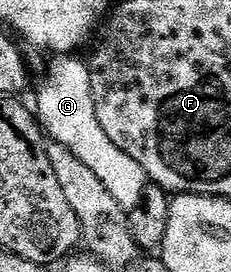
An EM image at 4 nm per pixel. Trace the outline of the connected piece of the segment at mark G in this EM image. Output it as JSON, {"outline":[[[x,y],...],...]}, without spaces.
{"outline":[[[57,54],[49,64],[49,73],[41,84],[41,93],[37,96],[35,115],[50,141],[62,143],[79,161],[83,162],[107,186],[107,191],[115,198],[119,206],[128,210],[139,206],[147,177],[143,166],[131,158],[111,138],[103,126],[99,126],[99,114],[95,114],[95,98],[91,98],[91,74],[84,59],[76,60],[73,54]]]}

